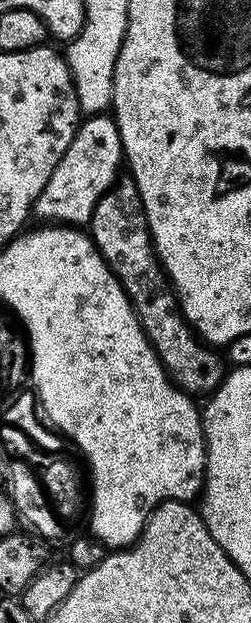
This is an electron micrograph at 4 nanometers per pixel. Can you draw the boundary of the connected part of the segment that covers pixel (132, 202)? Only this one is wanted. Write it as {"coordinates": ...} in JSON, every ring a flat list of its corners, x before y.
{"coordinates":[[118,177,117,183,97,201,87,223,87,233,105,263,113,270,113,275,120,280,129,303,137,311,137,319,147,340,153,345,153,351,159,356,174,386,190,396,212,394,225,379,226,363,223,358,221,363,217,355,220,353,202,342,191,323,181,315,179,299,153,251,153,239,149,237,143,200,132,177]]}

